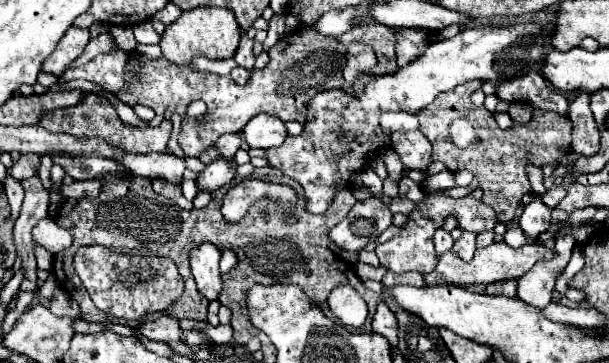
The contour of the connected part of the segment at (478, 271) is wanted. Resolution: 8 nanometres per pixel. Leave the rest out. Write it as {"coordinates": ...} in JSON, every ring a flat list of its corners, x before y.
{"coordinates":[[494,242,474,254,472,262,462,262,456,258,456,254,450,250,448,254,438,256,438,266,432,274,426,274,424,280,428,286,444,286,444,284,454,284,454,286,470,286,470,284,490,284,490,282,500,282,500,280,516,280,524,276,534,264,548,260,554,256,554,250,542,246,542,244,526,244,520,248,510,248,504,242]]}

